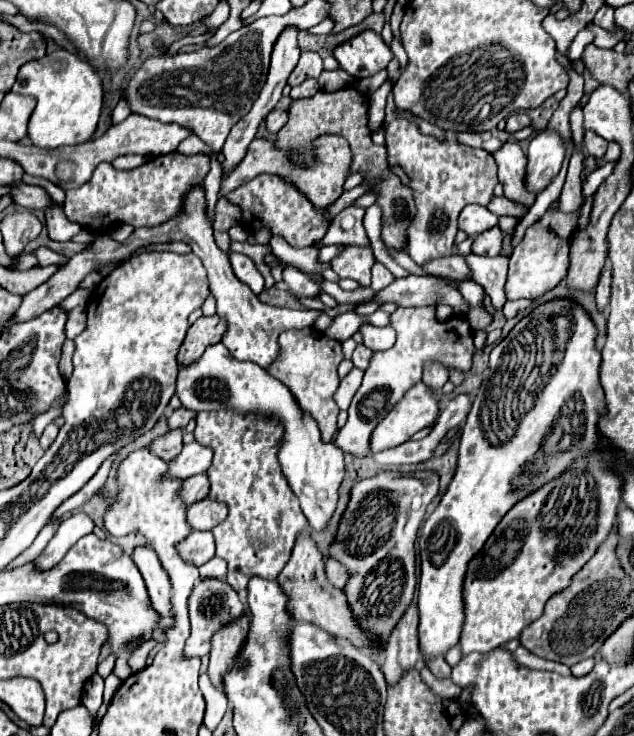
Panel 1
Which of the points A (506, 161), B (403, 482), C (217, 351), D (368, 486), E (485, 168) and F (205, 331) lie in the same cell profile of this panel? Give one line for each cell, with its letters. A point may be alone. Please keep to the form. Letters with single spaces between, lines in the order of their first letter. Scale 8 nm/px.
A
B D
C
E
F

